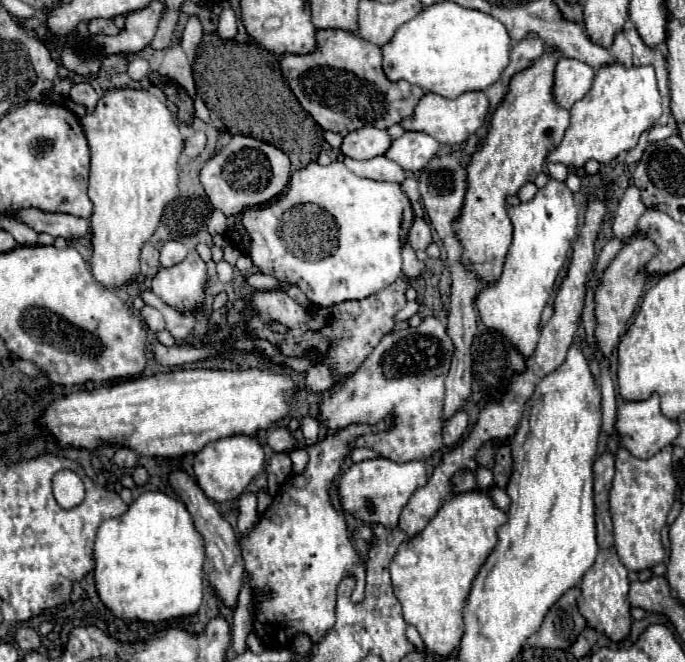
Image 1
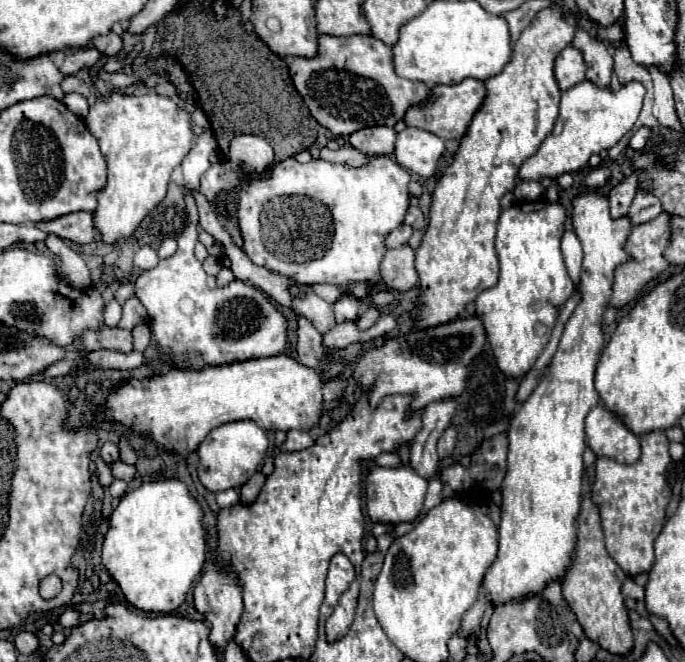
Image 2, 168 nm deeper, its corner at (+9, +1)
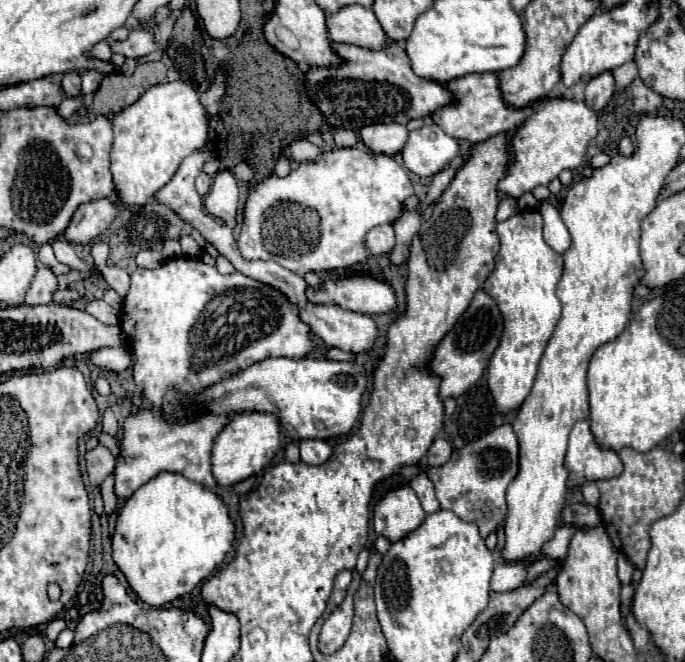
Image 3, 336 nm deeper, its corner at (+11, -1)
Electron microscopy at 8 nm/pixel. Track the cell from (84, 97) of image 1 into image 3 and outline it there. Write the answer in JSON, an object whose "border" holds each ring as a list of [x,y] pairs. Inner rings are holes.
{"border":[[[64,73],[62,77],[62,89],[68,97],[76,97],[82,91],[82,77],[80,73]]]}

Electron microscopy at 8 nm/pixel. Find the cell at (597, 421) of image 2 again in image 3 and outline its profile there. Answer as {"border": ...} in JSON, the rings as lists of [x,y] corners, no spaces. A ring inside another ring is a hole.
{"border":[[[576,421],[568,437],[568,449],[564,457],[568,469],[568,487],[582,487],[588,481],[612,479],[620,475],[622,461],[612,449],[602,449],[592,437],[588,421]]]}

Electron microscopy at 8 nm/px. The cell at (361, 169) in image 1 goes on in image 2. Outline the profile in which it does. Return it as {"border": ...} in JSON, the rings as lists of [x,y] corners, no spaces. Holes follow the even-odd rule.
{"border":[[[344,145],[338,151],[330,151],[328,147],[324,147],[322,159],[330,161],[330,163],[342,163],[342,165],[362,165],[362,161],[366,161],[366,155],[350,145]]]}

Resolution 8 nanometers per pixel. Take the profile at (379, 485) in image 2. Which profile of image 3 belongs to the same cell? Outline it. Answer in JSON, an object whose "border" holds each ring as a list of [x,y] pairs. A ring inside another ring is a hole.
{"border":[[[404,485],[400,489],[390,491],[374,507],[374,529],[390,543],[396,543],[404,539],[404,535],[416,531],[424,517],[426,513],[416,493],[408,485]]]}

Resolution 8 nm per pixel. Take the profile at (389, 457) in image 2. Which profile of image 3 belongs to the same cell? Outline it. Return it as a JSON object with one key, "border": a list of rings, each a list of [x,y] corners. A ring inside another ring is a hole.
{"border":[[[504,423],[494,431],[490,431],[486,437],[476,439],[464,445],[462,449],[456,449],[446,465],[430,467],[422,463],[412,467],[402,467],[402,477],[412,479],[420,475],[424,469],[424,473],[434,483],[440,509],[448,509],[468,523],[478,523],[478,531],[486,539],[490,533],[496,533],[498,525],[504,525],[506,521],[508,507],[504,495],[506,495],[506,487],[518,475],[518,451],[520,449],[518,449],[516,433],[512,425]]]}

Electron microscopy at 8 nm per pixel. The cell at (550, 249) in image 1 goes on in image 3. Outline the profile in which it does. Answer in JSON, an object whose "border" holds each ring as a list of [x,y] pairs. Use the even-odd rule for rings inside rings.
{"border":[[[522,211],[496,225],[500,251],[496,267],[484,281],[484,289],[498,301],[504,315],[504,333],[488,365],[488,389],[498,413],[516,411],[532,389],[538,361],[560,319],[562,305],[556,297],[556,285],[562,277],[562,255],[552,251],[542,237],[542,215]]]}

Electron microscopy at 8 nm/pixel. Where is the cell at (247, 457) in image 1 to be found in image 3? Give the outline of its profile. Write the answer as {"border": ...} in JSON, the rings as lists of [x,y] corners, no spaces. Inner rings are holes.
{"border":[[[250,411],[242,415],[232,415],[224,431],[216,437],[216,443],[212,449],[212,473],[216,481],[220,485],[234,485],[266,469],[282,447],[280,431],[282,431],[280,419],[274,413]]]}

